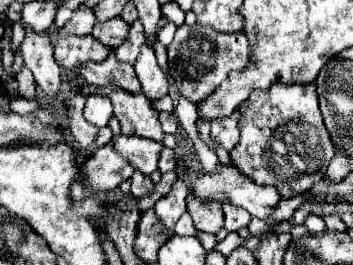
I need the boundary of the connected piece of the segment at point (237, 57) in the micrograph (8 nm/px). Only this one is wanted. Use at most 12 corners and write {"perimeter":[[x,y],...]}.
{"perimeter":[[181,24],[167,58],[197,104],[249,64],[243,32]]}

